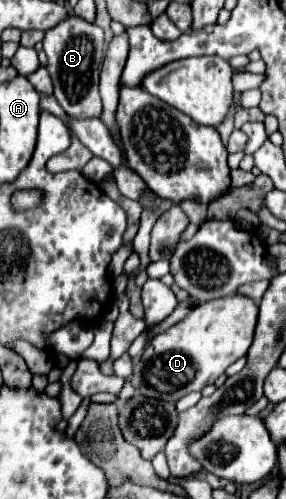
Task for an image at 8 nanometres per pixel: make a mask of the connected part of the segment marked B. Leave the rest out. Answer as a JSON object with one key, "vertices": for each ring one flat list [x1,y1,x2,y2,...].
{"vertices":[[69,16,65,22,45,32,43,50,47,54,47,70,55,86,55,98,61,108,75,120,101,118,101,98,99,98,99,72,105,56,103,30,83,18]]}

